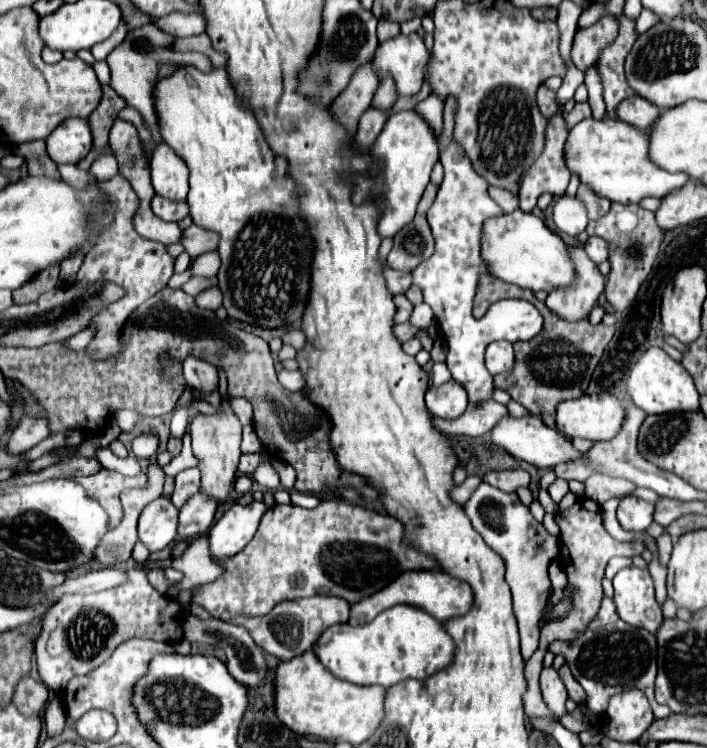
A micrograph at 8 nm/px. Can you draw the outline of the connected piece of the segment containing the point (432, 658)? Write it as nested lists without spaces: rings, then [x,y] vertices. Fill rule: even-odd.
[[[394,605],[366,625],[332,625],[320,635],[312,651],[338,679],[356,685],[382,685],[388,689],[400,681],[420,681],[446,669],[454,661],[456,643],[452,643],[444,623],[434,619],[424,609],[412,605]]]

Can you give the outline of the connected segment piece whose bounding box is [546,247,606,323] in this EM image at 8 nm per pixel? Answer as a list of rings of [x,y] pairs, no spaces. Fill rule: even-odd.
[[[570,247],[572,261],[576,265],[578,277],[574,289],[556,289],[548,295],[546,307],[552,309],[558,317],[568,323],[576,323],[588,319],[592,309],[598,303],[598,297],[604,291],[604,277],[598,273],[598,267],[586,257],[582,247]]]

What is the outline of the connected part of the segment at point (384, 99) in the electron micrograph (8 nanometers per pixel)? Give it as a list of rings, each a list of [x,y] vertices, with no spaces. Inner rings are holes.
[[[386,79],[386,81],[382,81],[378,85],[374,101],[372,101],[372,107],[376,107],[376,109],[390,109],[396,99],[398,97],[396,97],[396,89],[394,89],[394,81]]]

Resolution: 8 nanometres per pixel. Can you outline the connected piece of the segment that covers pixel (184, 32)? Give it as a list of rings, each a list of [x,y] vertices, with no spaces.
[[[172,13],[154,21],[164,33],[174,37],[194,37],[206,31],[206,19],[200,13]]]

